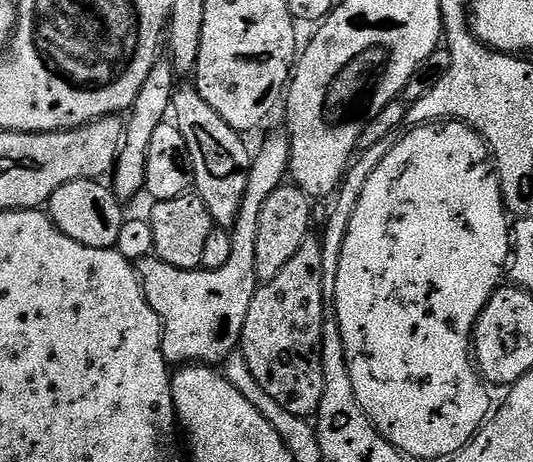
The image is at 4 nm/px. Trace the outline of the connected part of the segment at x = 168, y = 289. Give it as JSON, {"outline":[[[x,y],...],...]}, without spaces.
{"outline":[[[280,133],[280,135],[272,135],[260,147],[260,152],[255,152],[252,160],[252,168],[250,169],[250,177],[246,185],[246,197],[242,199],[242,209],[236,218],[236,224],[230,228],[232,233],[232,248],[230,249],[230,258],[227,259],[226,265],[222,265],[222,269],[217,271],[206,271],[197,269],[195,271],[179,271],[170,265],[166,265],[160,259],[155,257],[145,257],[143,259],[135,260],[134,266],[136,268],[136,275],[140,278],[140,284],[144,290],[146,301],[154,309],[154,313],[158,313],[160,318],[160,329],[164,332],[162,337],[162,353],[164,360],[170,365],[220,365],[225,362],[230,355],[239,348],[240,334],[242,333],[242,325],[246,325],[246,313],[250,313],[250,301],[254,301],[254,293],[258,286],[256,278],[256,266],[254,265],[254,245],[258,245],[258,217],[262,217],[262,205],[266,205],[266,197],[270,197],[270,193],[274,193],[274,189],[285,186],[286,176],[290,171],[290,164],[292,162],[292,145],[288,140],[287,134]]]}

